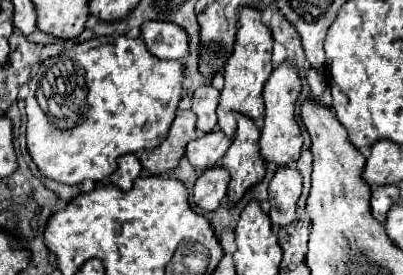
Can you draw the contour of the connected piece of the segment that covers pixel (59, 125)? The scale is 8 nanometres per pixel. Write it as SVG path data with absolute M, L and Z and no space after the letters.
M156 20L144 22L142 38L116 36L104 46L76 44L56 58L46 58L30 80L30 92L26 96L26 142L38 170L46 178L62 184L82 184L84 180L98 182L114 172L120 156L158 146L166 138L182 98L182 82L186 74L180 58L186 58L190 52L188 40L190 38L178 28L178 24Z

